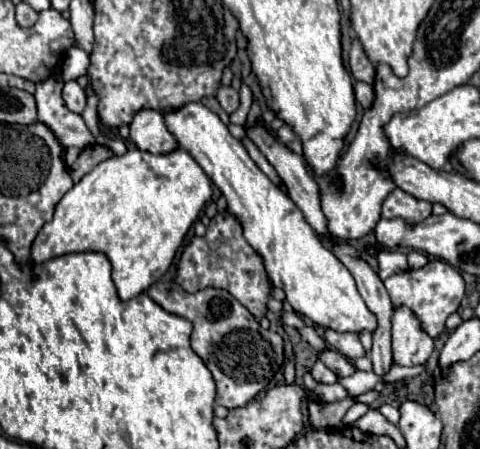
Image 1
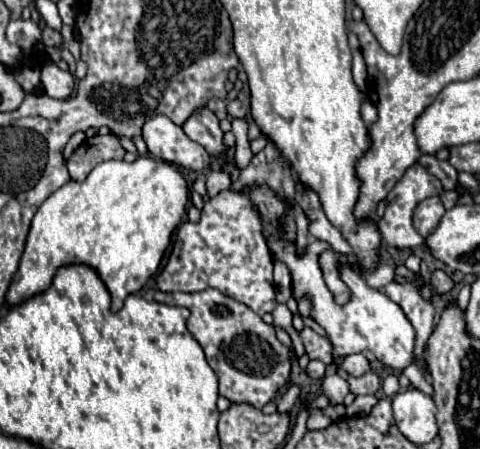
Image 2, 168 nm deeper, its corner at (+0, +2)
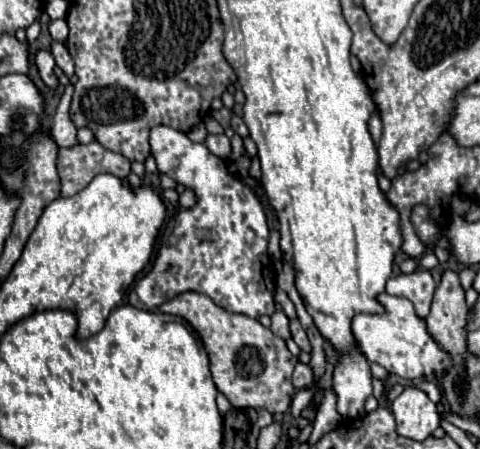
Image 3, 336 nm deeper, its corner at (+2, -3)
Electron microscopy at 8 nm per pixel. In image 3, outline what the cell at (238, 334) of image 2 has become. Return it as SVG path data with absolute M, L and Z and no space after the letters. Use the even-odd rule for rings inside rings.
M184 292L160 306L160 312L182 316L202 338L210 358L210 372L216 388L236 408L266 408L272 414L288 410L296 388L292 386L292 372L296 358L286 348L286 342L274 336L258 320L234 314L214 304L206 294Z

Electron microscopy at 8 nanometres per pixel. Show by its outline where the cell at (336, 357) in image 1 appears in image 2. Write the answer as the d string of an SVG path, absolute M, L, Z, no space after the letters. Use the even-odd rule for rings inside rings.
M304 327L300 331L300 337L304 341L304 347L306 347L306 353L308 353L310 359L320 359L326 365L332 363L332 345L326 337L320 337L310 327Z

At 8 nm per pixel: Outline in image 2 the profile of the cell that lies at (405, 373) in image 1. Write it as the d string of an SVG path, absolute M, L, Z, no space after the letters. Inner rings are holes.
M326 375L324 379L322 379L322 385L320 385L320 389L322 389L322 395L326 395L328 397L328 401L330 401L330 405L342 405L342 401L344 401L344 397L348 395L348 381L346 379L342 379L340 375Z

